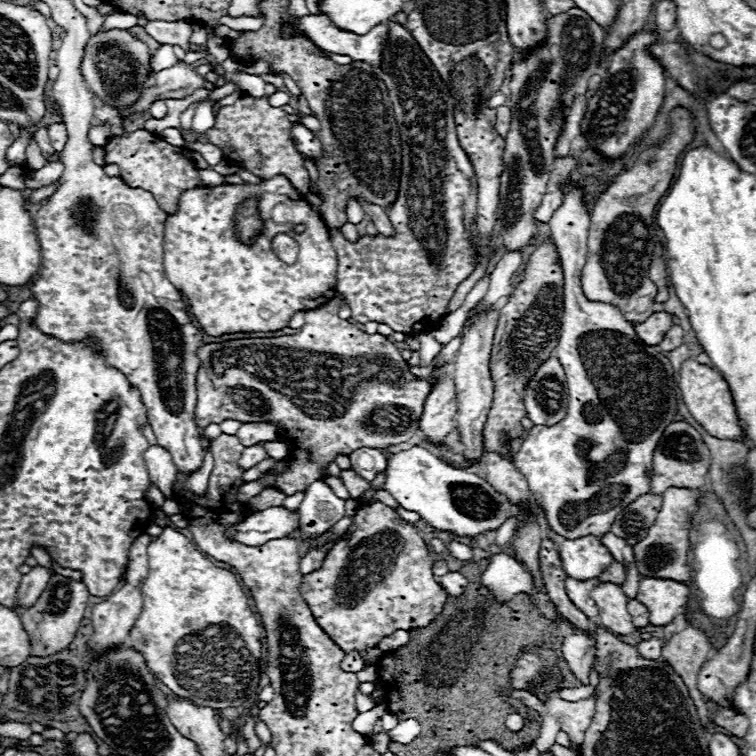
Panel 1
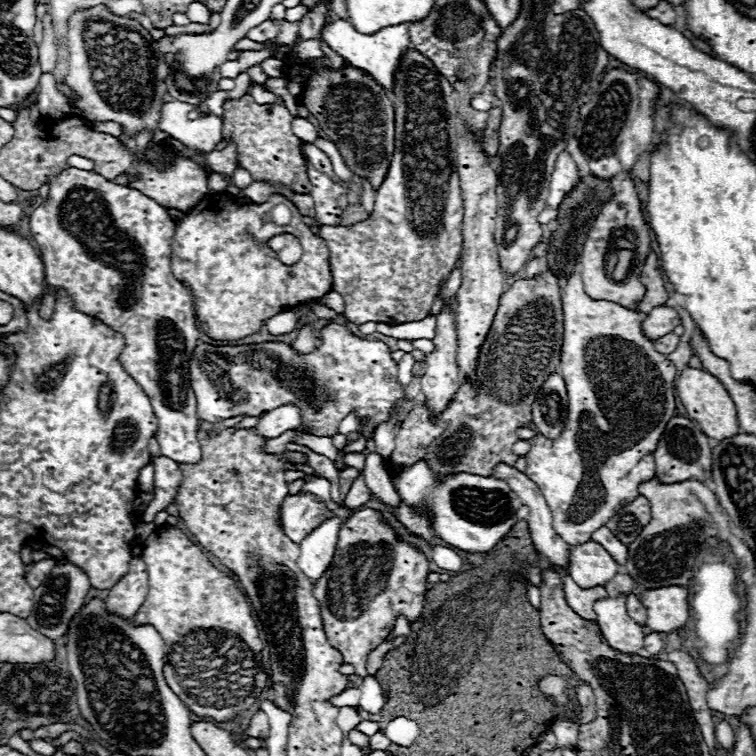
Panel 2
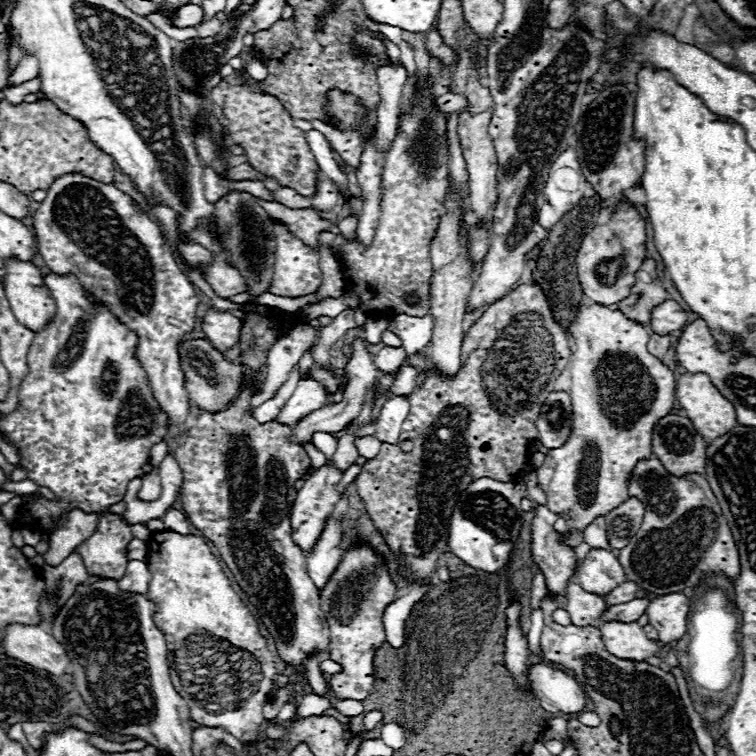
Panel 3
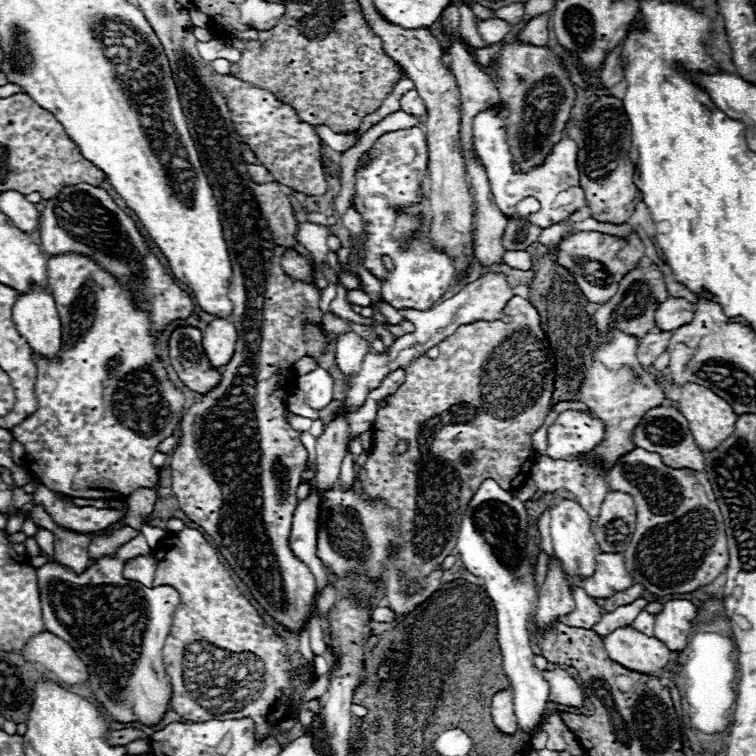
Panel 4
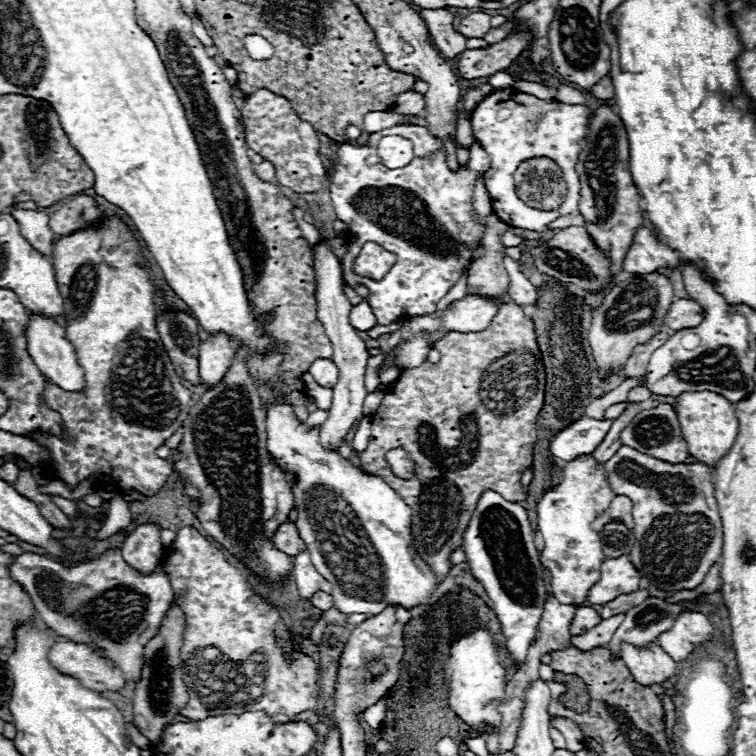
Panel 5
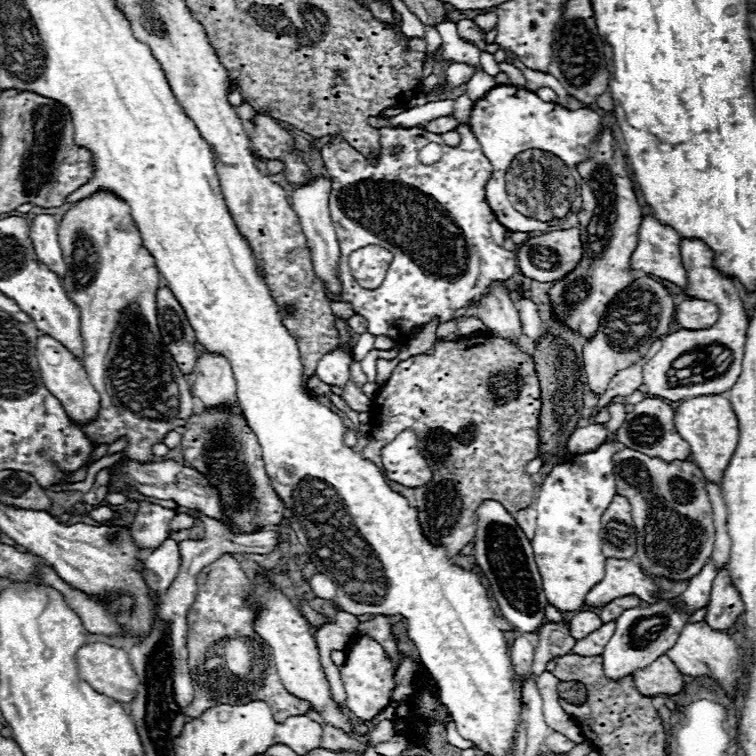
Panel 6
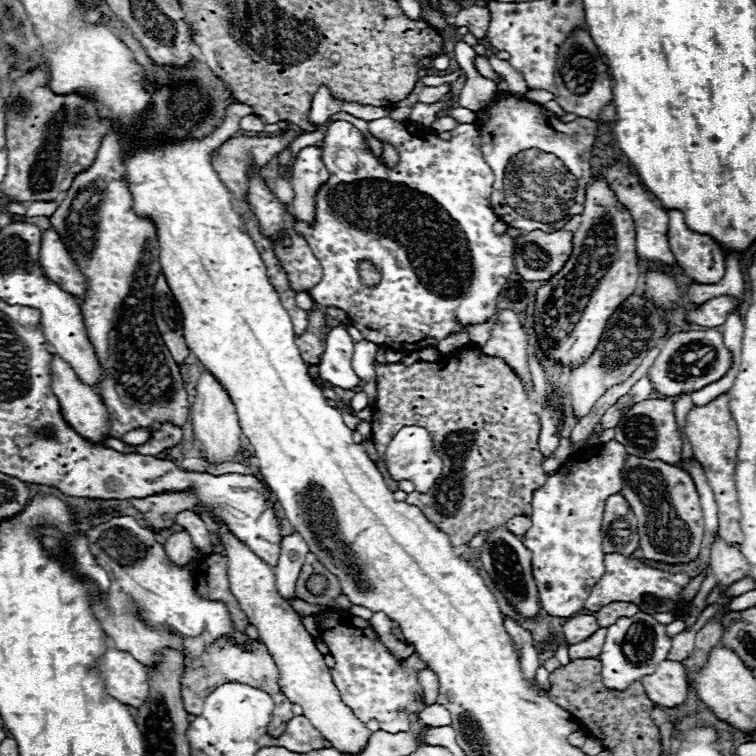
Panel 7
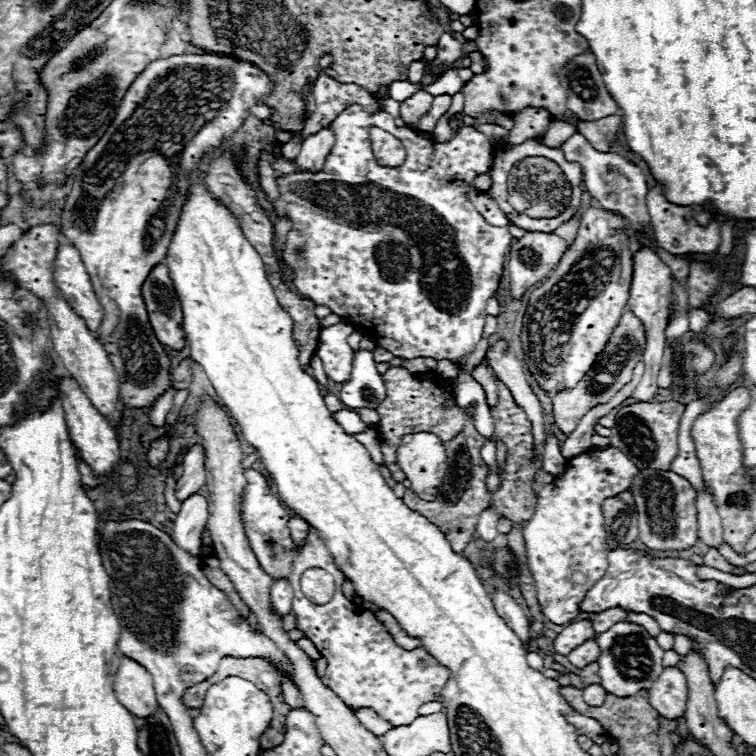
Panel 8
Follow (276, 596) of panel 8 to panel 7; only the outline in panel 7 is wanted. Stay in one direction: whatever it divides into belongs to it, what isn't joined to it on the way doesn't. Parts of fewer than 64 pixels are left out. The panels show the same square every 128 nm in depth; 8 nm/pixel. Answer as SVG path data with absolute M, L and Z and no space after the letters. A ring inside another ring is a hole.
M298 532L284 536L280 560L278 560L278 566L274 568L276 588L282 598L292 600L296 596L294 584L298 580L298 574L302 570L302 564L304 564L304 558L308 552L310 552L308 544L304 542L304 538Z

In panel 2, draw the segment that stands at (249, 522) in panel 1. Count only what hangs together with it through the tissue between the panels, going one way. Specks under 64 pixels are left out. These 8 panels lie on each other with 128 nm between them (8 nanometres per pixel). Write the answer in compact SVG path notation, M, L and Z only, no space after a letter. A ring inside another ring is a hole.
M300 492L294 496L288 496L282 504L282 522L286 536L300 544L314 528L318 528L326 518L330 510L326 508L324 500L318 500L310 492Z

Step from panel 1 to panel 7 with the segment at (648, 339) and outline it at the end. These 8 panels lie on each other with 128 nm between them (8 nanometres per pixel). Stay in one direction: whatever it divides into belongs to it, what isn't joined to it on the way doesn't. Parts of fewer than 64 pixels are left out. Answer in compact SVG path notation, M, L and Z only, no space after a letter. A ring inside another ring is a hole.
M730 296L712 298L712 300L708 300L706 304L694 308L694 310L688 314L688 322L698 324L698 326L706 326L706 328L722 326L724 320L728 318L728 314L730 314L736 306L738 306L738 300L736 300L736 298L730 298Z

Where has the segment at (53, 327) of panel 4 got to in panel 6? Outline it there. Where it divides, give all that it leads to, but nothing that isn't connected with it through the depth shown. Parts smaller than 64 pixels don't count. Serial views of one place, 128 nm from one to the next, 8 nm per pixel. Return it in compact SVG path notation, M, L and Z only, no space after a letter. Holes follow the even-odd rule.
M44 334L38 336L36 356L38 356L38 368L42 374L44 386L60 400L60 404L64 406L70 420L74 420L80 426L94 422L98 418L98 412L100 412L100 396L92 388L82 362L76 360L72 356L72 352L68 352L58 340L52 340L50 336L44 336Z

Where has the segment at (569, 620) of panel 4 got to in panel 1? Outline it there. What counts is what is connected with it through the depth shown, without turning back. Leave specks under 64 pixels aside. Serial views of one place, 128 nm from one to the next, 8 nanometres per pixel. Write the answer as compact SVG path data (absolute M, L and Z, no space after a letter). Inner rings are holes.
M568 578L566 580L566 592L568 592L568 598L572 600L572 604L576 604L576 608L580 608L588 618L596 618L598 616L598 608L594 604L594 600L590 598L590 590L598 584L596 578L592 580L586 580L586 582L580 582L580 580L574 580L574 578Z

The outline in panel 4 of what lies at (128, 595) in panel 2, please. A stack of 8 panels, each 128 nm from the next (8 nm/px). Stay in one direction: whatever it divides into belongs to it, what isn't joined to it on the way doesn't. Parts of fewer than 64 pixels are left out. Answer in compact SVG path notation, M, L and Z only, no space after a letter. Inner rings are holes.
M150 552L150 554L130 558L124 566L124 576L128 576L128 580L136 580L144 586L152 586L154 570L156 570L156 558Z

